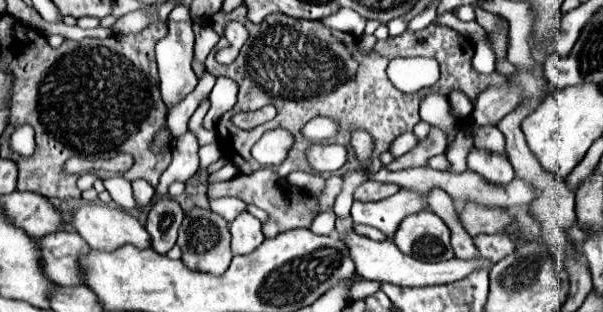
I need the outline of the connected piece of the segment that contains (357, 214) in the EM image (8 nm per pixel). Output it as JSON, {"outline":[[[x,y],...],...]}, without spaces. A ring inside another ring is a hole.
{"outline":[[[399,190],[395,196],[385,198],[381,202],[353,202],[351,218],[355,224],[367,224],[379,228],[387,238],[393,238],[397,232],[399,222],[419,212],[421,208],[427,208],[427,194],[417,194],[409,190]]]}

